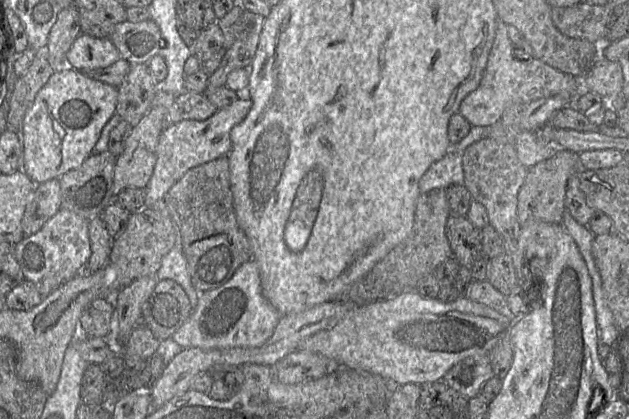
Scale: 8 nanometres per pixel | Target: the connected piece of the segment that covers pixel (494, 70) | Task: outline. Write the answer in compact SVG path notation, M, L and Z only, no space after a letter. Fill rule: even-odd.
M497 17L494 40L480 83L460 103L458 113L471 126L495 124L499 121L503 111L515 103L528 104L534 100L557 94L572 96L574 100L581 92L581 78L556 70L535 57L527 60L515 59L512 55L512 42L508 37L506 26Z

